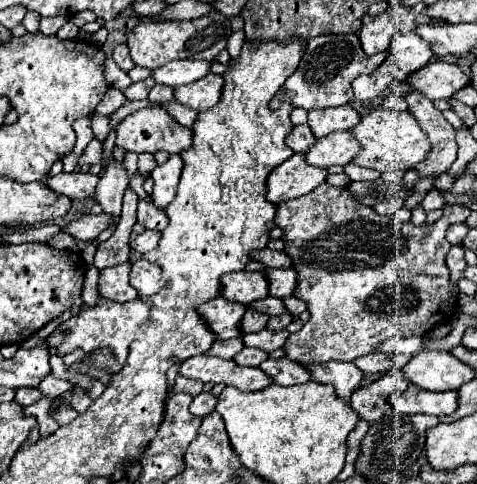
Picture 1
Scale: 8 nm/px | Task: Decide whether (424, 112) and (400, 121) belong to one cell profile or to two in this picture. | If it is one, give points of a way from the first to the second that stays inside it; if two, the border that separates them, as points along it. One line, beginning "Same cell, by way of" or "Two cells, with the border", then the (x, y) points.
Two cells, with the border (408, 111), (417, 119), (421, 128), (427, 132), (432, 146), (431, 152), (428, 153), (428, 158), (423, 160), (423, 163), (417, 164), (414, 169)

